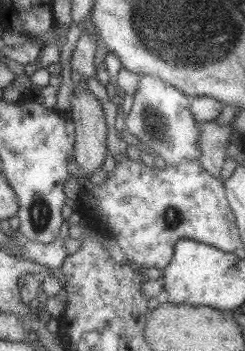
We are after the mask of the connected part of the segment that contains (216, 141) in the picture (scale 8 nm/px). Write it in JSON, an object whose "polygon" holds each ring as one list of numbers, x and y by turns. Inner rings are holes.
{"polygon":[[214,120,209,122,196,122,198,128,198,146,197,150,199,150,199,159,198,162,201,164,202,168,208,172,211,177,215,177,215,179,220,180,221,168,223,166,223,162,225,162,225,148,226,142,228,139,229,127,228,125,221,126,215,124]]}

